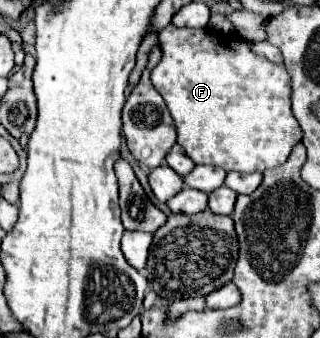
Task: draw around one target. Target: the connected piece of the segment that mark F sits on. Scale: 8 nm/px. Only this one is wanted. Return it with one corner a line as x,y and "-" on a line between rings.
168,24
162,32
158,32
162,60
152,70
150,80
174,118
178,144
186,150
194,164
212,164
224,168
226,172
264,172
266,168
280,166
288,160
292,148
302,140
300,124
290,110
290,74
284,64
274,64
264,56
254,54
250,42
222,36
236,34
222,34
210,26
194,30
176,28
174,24

